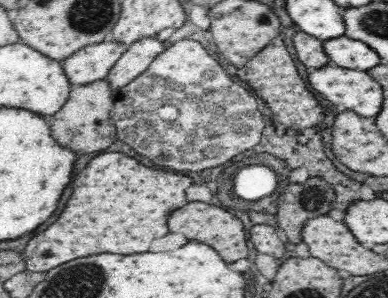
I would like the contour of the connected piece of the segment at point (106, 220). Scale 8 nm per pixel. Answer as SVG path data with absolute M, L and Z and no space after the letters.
M124 153L94 157L74 179L74 191L60 217L26 245L21 254L26 270L46 273L72 259L94 253L146 253L154 239L168 233L168 217L186 205L190 179L178 173L150 169Z

